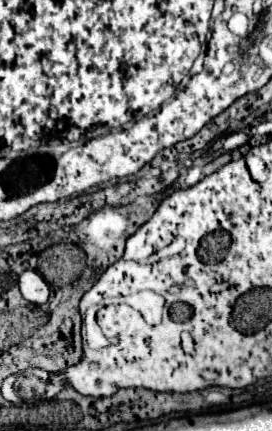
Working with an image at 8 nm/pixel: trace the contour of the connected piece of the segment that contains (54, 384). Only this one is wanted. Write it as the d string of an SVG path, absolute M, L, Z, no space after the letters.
M33 368L32 374L38 376L38 378L42 378L46 382L46 394L44 394L46 400L54 399L56 394L62 390L62 376L48 374L48 372L40 368Z

